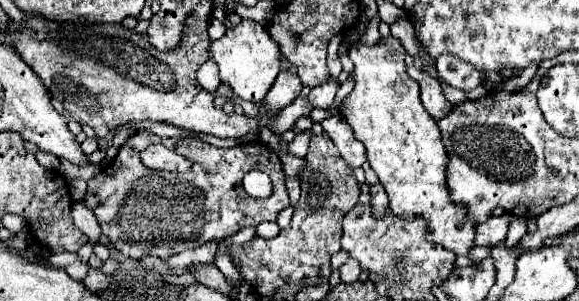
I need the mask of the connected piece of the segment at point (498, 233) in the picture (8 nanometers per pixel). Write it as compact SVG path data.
M503 213L501 217L489 217L485 223L479 223L475 245L497 245L505 241L509 219L511 219L509 213Z

